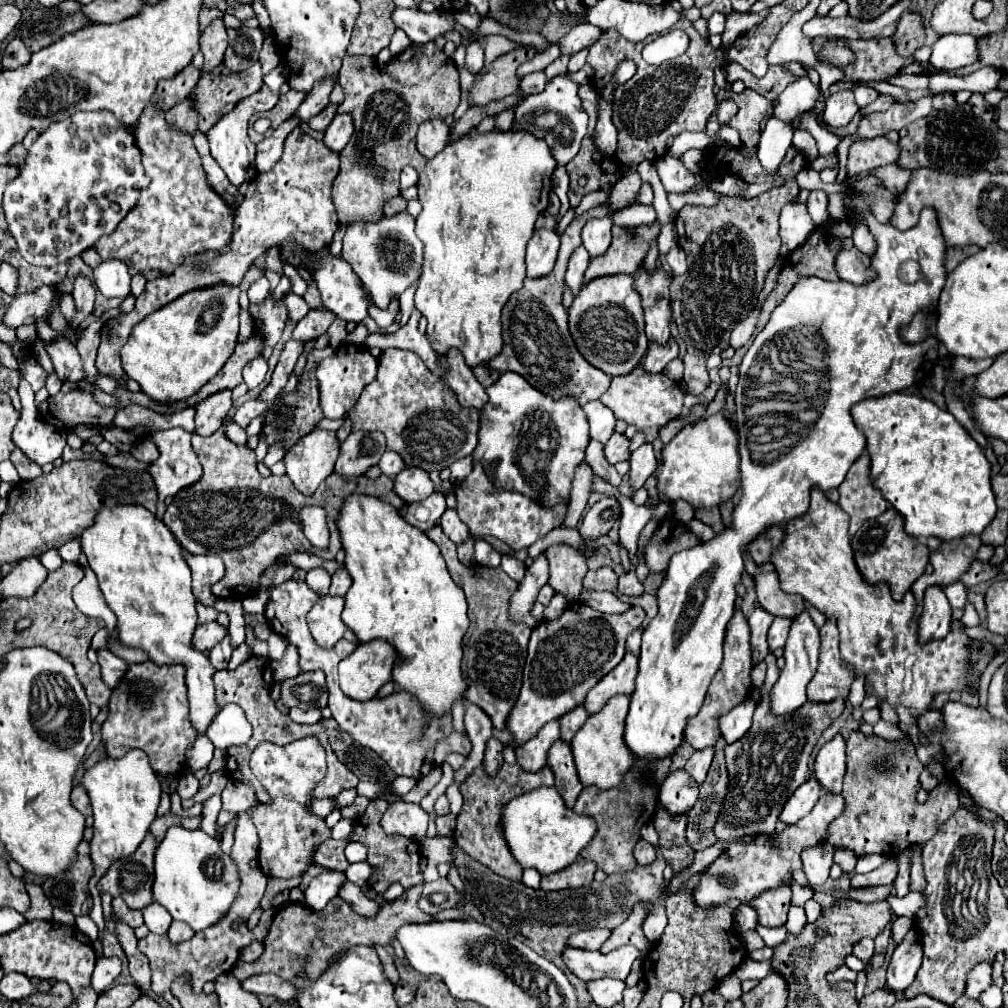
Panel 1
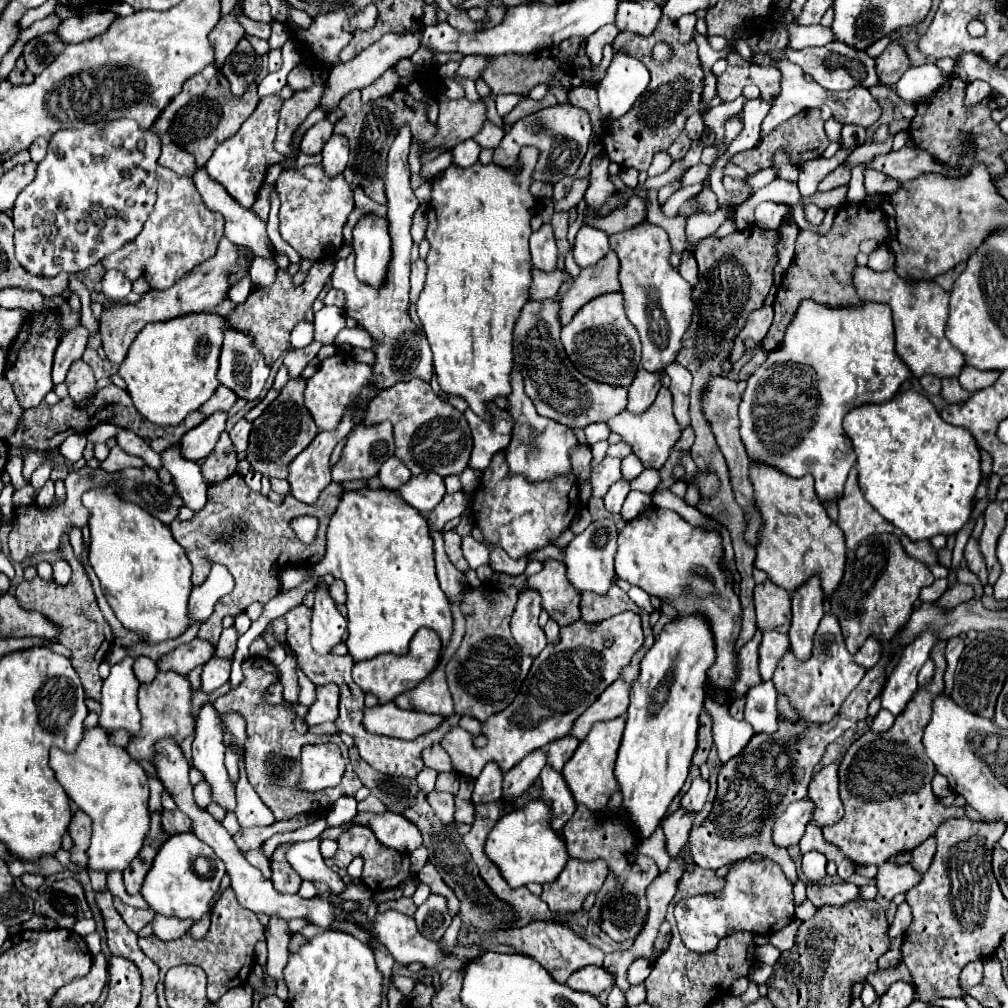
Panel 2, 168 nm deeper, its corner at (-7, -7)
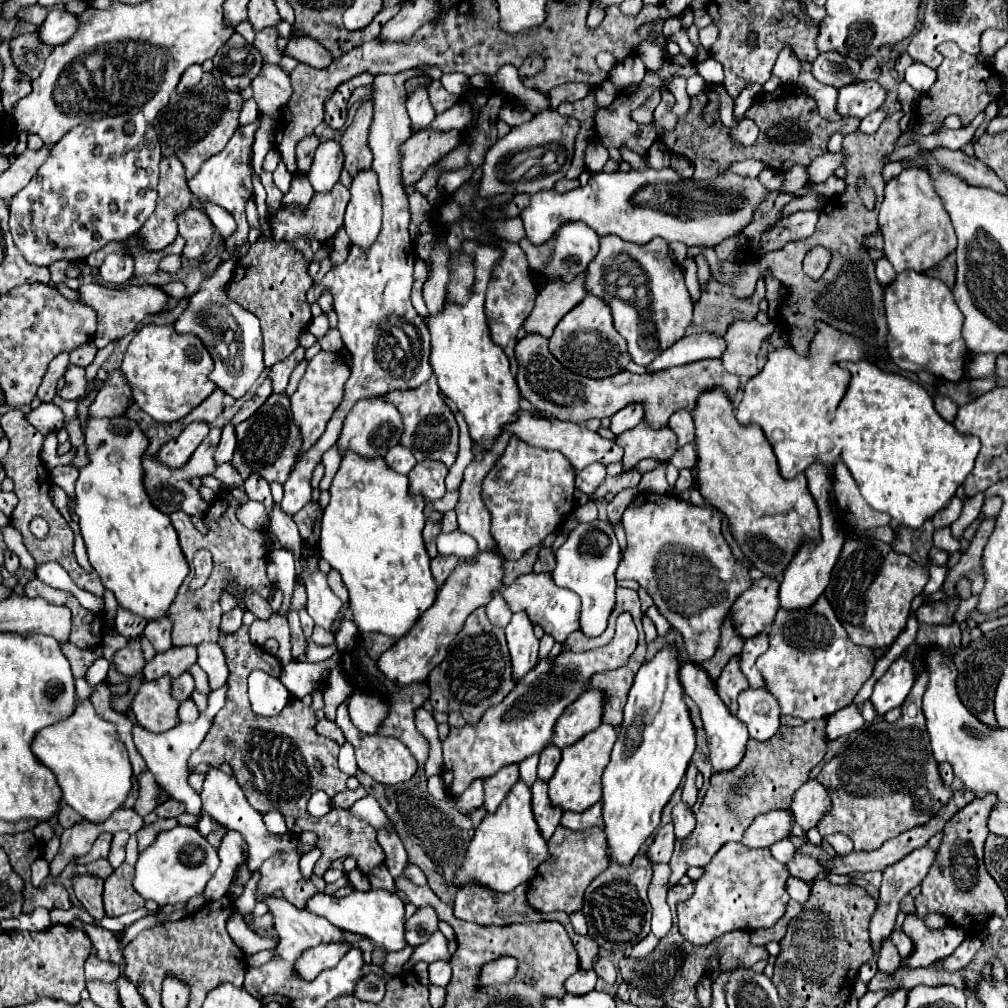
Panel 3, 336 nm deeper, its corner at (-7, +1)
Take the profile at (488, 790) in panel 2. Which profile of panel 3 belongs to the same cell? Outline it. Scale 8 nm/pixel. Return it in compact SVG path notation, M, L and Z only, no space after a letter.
M474 780L458 798L456 798L456 810L460 814L470 814L476 808L482 806L484 800L484 786L482 780Z

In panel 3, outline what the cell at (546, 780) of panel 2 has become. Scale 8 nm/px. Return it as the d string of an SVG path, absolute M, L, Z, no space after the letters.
M536 780L532 784L532 812L536 816L536 824L540 828L540 834L548 840L556 826L560 824L560 808L554 808L550 804L550 798L548 798L548 786L546 784L540 784L540 780Z

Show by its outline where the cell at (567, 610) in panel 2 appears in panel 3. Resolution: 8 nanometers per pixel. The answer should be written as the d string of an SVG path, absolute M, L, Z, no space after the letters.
M524 574L516 578L514 584L500 590L502 598L506 600L508 608L516 612L526 612L530 622L540 626L546 634L550 634L556 642L564 642L572 632L578 630L578 614L580 614L580 598L574 596L574 592L568 592L566 588L558 588L550 574Z

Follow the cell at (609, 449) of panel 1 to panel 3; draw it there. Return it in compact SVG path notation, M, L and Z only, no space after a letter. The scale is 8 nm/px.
M590 464L588 468L576 474L574 486L584 494L592 494L604 478L606 478L606 468L602 464Z

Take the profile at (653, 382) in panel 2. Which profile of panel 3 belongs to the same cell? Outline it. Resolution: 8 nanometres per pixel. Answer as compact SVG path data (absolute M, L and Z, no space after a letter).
M630 404L612 416L610 430L614 432L614 436L618 436L630 428L636 428L636 424L640 424L642 420L642 414L644 414L642 404Z

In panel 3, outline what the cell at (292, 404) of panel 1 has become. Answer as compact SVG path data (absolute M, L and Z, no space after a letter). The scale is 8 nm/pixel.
M272 394L252 418L236 426L236 440L232 466L240 472L242 480L246 480L250 474L258 474L266 482L284 484L296 464L300 450L300 430L292 422L290 398L286 394Z

